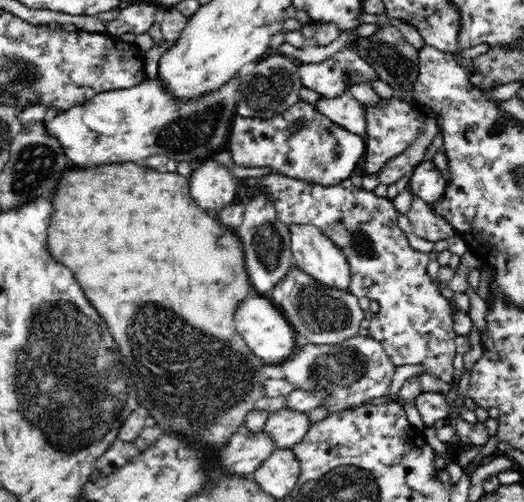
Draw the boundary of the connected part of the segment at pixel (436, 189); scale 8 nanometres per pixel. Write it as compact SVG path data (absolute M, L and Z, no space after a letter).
M423 161L413 170L408 186L427 204L435 203L437 206L445 198L446 180L433 161Z

